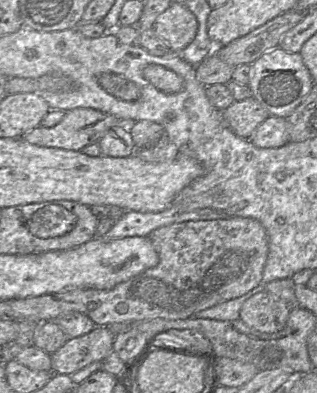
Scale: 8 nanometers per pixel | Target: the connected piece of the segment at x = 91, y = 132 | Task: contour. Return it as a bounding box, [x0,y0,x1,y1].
[23,108,124,151]

